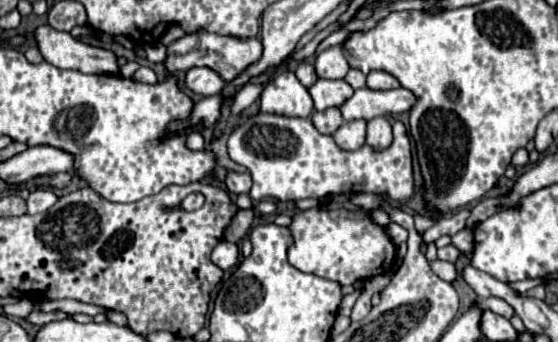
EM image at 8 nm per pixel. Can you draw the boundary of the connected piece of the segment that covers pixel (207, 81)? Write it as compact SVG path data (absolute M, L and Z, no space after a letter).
M197 67L187 71L185 85L197 95L217 95L225 87L225 81L217 73L213 73L213 69Z

